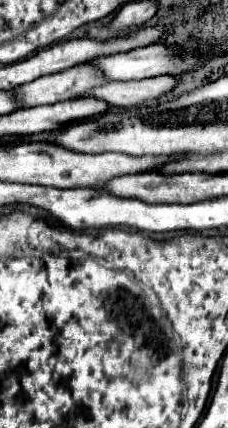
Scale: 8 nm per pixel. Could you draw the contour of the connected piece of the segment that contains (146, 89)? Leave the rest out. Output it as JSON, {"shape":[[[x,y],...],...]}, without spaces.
{"shape":[[[171,75],[153,77],[153,79],[141,79],[141,81],[109,81],[99,87],[93,87],[91,91],[79,95],[79,97],[93,97],[99,101],[105,101],[111,107],[135,107],[145,101],[153,101],[165,91],[175,87],[175,79]]]}

